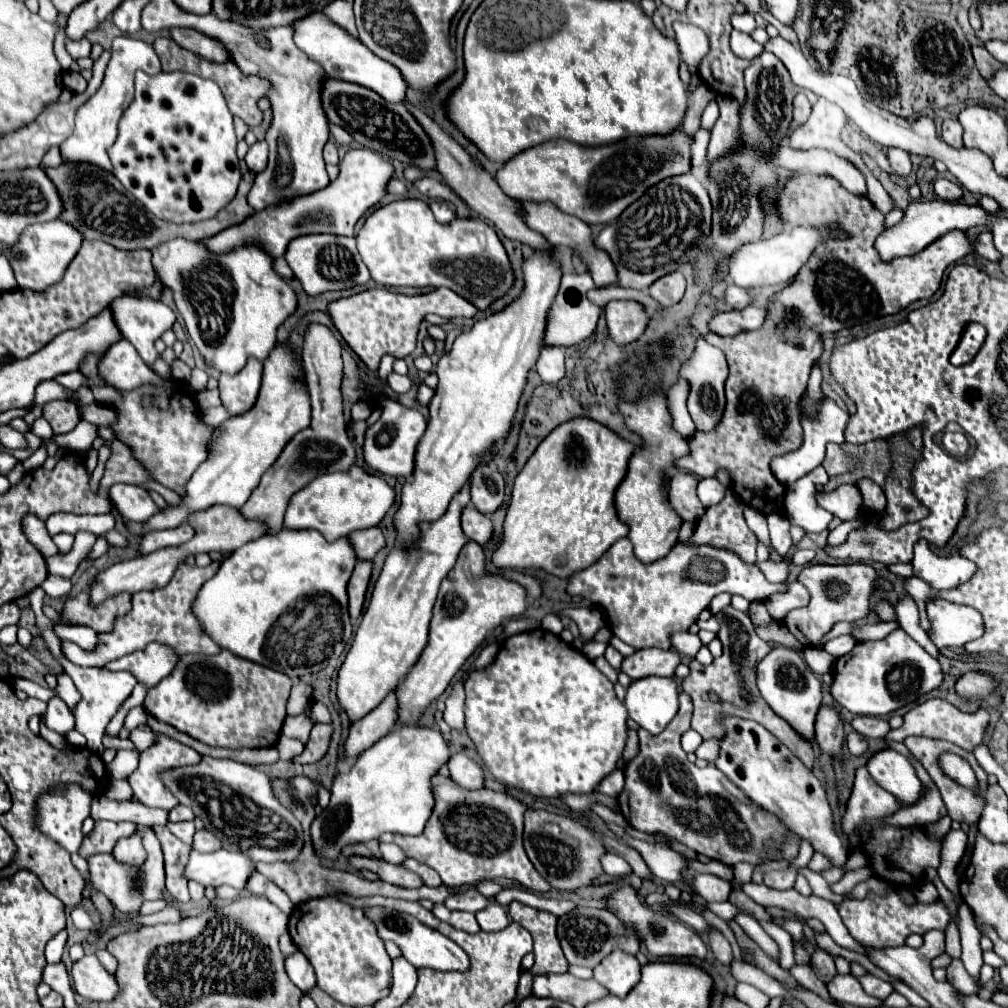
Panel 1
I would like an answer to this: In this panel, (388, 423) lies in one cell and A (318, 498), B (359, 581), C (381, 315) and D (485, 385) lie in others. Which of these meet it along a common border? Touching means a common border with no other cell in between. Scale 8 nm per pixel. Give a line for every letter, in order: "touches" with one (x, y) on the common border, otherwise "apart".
A: touches (377, 473)
B: apart
C: touches (382, 357)
D: touches (416, 450)

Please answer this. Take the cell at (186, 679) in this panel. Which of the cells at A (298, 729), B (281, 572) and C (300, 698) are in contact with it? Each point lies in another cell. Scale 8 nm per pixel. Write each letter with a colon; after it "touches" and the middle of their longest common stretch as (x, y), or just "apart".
A: touches (282, 725)
B: touches (258, 663)
C: touches (287, 699)

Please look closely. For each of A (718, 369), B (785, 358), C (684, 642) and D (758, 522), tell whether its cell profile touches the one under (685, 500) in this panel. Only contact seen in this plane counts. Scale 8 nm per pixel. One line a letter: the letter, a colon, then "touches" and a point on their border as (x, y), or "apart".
A: apart
B: touches (686, 472)
C: apart
D: apart

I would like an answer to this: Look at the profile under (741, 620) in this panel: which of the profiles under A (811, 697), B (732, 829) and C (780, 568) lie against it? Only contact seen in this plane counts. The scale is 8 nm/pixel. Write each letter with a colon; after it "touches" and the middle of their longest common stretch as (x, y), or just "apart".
A: touches (772, 709)
B: touches (692, 705)
C: apart

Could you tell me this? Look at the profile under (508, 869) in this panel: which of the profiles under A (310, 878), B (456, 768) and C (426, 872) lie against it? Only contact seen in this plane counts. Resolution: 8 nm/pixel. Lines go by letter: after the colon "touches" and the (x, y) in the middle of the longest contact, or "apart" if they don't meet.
A: touches (448, 887)
B: touches (463, 786)
C: touches (429, 867)

